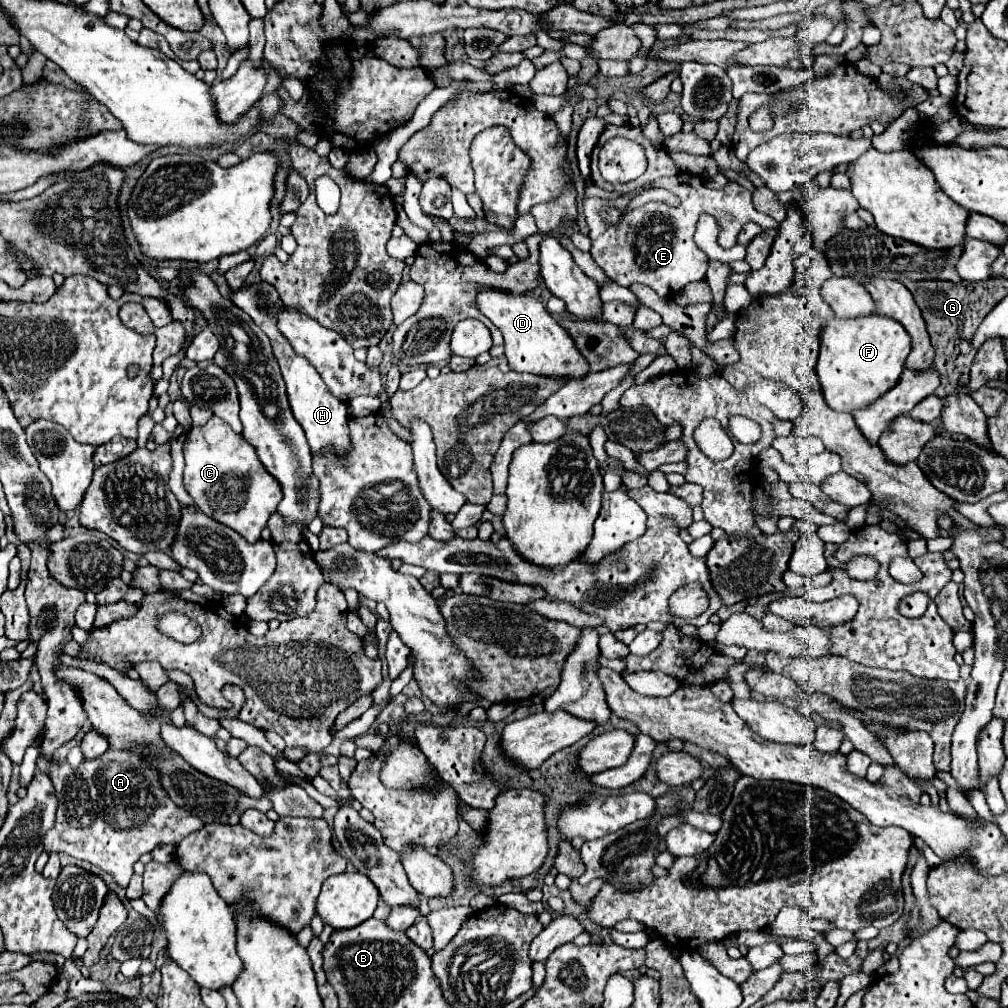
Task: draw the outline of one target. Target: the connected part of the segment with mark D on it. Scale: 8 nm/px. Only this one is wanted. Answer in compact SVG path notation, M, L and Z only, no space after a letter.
M477 288L477 308L501 330L505 338L505 358L515 372L529 372L541 376L563 376L563 378L583 378L589 372L589 364L575 348L573 340L549 316L545 306L527 294L507 294L499 288Z

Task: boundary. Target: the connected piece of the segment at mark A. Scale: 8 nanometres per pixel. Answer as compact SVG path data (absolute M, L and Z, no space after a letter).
M107 750L101 758L81 762L75 770L69 764L51 768L59 808L55 826L43 840L47 852L63 852L79 860L89 860L105 872L111 872L117 884L127 886L133 864L141 854L151 852L159 844L177 846L187 834L203 826L199 818L185 814L185 810L169 802L169 796L159 784L159 774L153 768L143 760L135 760L129 752Z

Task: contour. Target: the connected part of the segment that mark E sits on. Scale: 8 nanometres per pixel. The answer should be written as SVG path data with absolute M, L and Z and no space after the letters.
M679 172L669 176L669 190L679 198L679 206L669 206L663 202L649 202L635 210L625 210L619 224L607 224L603 220L605 202L601 198L585 198L583 212L589 226L591 256L597 266L617 284L629 286L641 282L651 286L659 296L669 298L681 292L689 282L705 280L709 268L709 258L695 246L693 232L701 212L709 212L721 224L719 244L725 248L735 246L737 234L747 222L755 222L761 228L777 228L779 224L767 214L753 208L751 192L747 192L737 182L727 182L725 188L707 188L705 182L689 172Z

